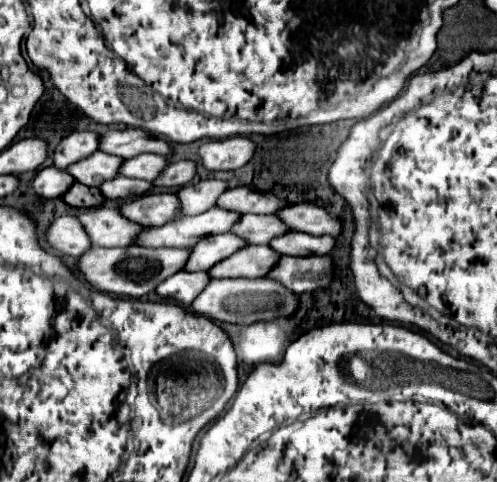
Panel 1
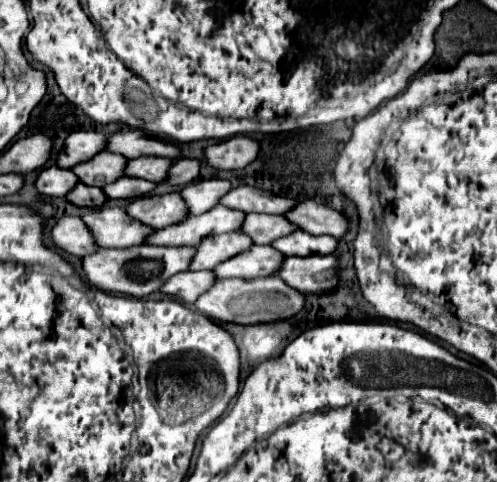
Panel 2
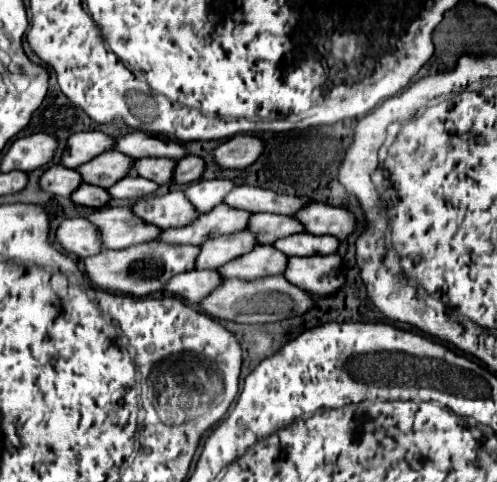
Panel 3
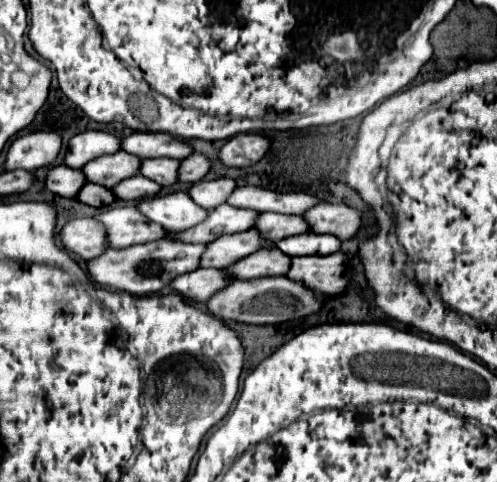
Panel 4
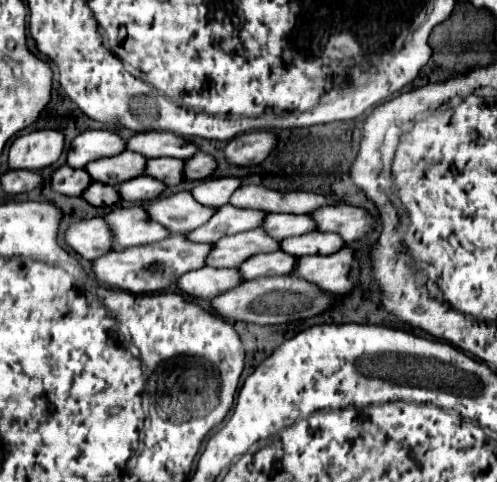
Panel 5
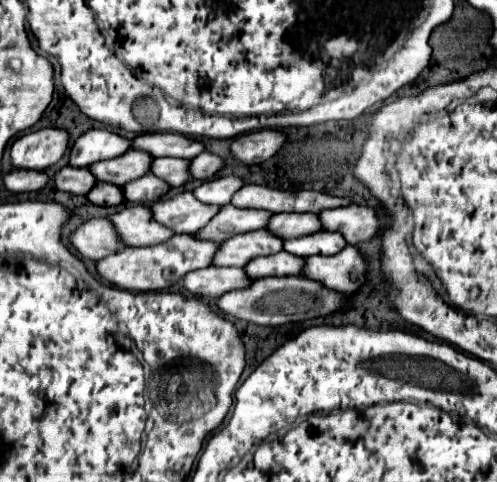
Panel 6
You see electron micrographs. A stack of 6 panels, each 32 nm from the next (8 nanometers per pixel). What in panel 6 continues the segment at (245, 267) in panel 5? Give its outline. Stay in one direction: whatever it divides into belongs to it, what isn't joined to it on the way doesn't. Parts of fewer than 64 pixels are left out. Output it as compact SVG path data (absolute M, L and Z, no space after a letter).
M282 250L270 256L258 256L250 260L244 266L244 272L250 280L262 278L262 276L296 276L300 274L300 260L302 258L292 256Z

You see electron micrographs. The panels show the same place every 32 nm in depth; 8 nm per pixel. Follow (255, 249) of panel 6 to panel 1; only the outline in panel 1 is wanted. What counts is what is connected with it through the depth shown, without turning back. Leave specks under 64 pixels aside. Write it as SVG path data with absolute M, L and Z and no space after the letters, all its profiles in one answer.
M230 232L218 234L218 236L206 236L192 248L192 252L184 264L184 270L186 272L208 270L208 268L212 268L212 264L228 258L232 252L240 250L242 246L246 246L244 240L232 236Z

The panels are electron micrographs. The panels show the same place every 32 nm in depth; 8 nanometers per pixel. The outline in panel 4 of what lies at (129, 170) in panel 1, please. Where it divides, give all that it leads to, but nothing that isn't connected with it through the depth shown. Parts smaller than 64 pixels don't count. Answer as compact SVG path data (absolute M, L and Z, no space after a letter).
M146 158L140 162L140 174L158 182L160 186L172 186L176 182L176 168L180 160L172 158Z

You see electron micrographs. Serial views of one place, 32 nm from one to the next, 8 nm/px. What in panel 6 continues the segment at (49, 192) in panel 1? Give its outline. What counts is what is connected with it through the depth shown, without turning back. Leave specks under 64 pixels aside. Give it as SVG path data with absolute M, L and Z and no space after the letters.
M64 166L56 176L54 176L54 186L60 192L84 196L88 190L96 184L96 178L88 172L88 168L72 168Z

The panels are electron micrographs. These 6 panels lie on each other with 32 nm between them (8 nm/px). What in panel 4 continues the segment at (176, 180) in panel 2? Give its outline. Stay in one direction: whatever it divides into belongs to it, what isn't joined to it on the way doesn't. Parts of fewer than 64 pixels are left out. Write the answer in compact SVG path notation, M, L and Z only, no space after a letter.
M190 154L188 158L184 158L180 162L178 168L178 182L198 182L204 178L204 174L208 172L210 162L206 156L202 154Z

